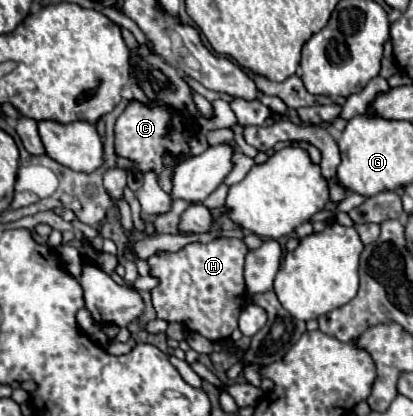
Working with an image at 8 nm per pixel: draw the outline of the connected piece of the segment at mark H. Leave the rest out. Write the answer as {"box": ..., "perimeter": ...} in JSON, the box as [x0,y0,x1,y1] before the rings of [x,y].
{"box":[146,238,248,342],"perimeter":[[[218,238],[214,242],[202,244],[192,242],[186,244],[178,252],[156,252],[146,262],[150,266],[150,276],[156,276],[160,282],[156,288],[150,290],[152,306],[156,310],[156,318],[166,322],[178,322],[188,332],[196,332],[210,342],[222,342],[230,338],[230,334],[238,328],[238,314],[246,300],[246,284],[244,284],[244,256],[248,254],[246,244],[238,238]]]}

